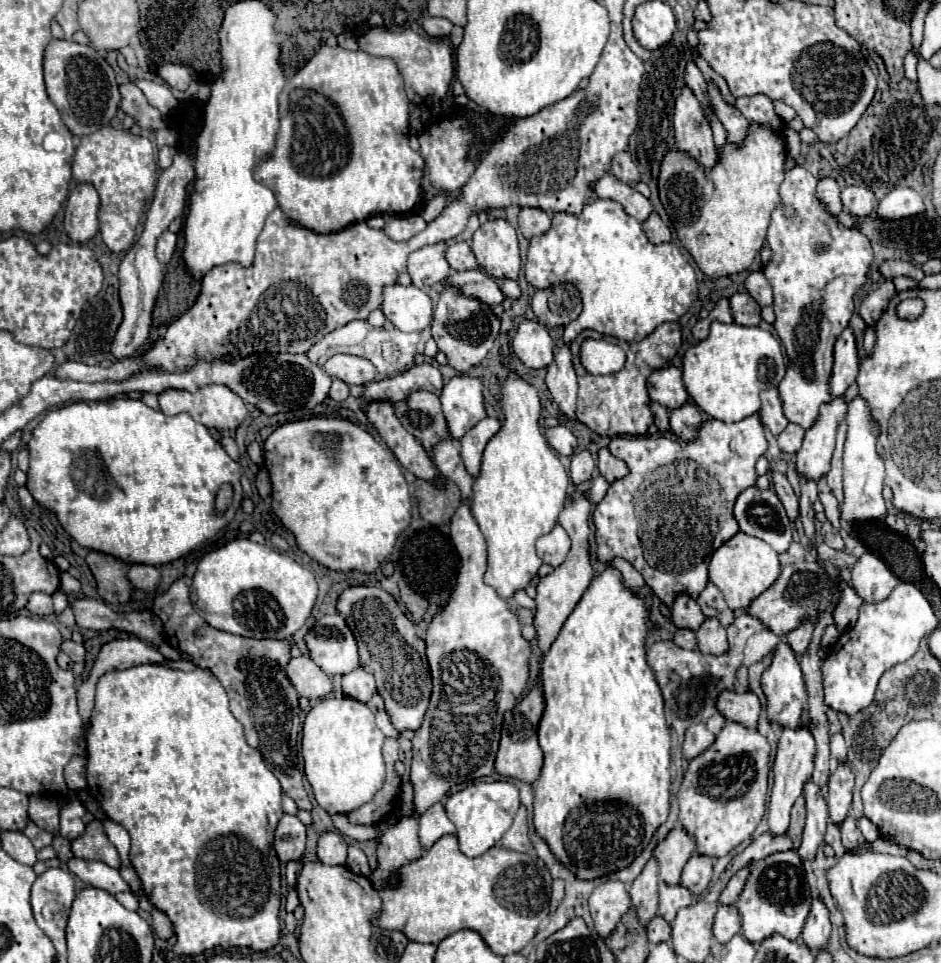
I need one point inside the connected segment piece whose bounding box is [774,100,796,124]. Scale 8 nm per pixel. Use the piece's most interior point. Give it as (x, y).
(786, 113)

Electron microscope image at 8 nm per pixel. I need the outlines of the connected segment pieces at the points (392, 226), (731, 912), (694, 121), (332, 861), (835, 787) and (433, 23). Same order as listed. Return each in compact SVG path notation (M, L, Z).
M392 216L386 220L382 232L396 242L406 242L410 240L414 234L418 234L420 230L426 228L426 222L420 216Z
M718 906L716 918L714 918L714 938L720 944L726 944L732 936L740 932L740 914L736 906Z
M684 88L682 96L676 100L674 110L674 136L676 148L688 154L698 166L712 170L716 166L716 146L712 140L712 130L704 112L694 98L694 94Z
M324 832L318 838L318 858L322 864L330 864L330 866L338 866L346 862L346 838L338 832Z
M840 762L828 778L828 810L834 822L842 822L848 816L852 804L852 790L854 790L854 772L848 762Z
M426 16L424 22L422 22L422 28L428 36L434 36L434 38L446 38L450 36L452 32L452 22L448 22L446 18L432 18L432 16Z

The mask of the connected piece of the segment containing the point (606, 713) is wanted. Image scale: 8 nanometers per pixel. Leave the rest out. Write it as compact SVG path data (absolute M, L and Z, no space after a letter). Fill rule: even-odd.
M608 566L600 576L592 580L586 594L574 608L574 612L564 622L558 638L550 646L550 650L544 654L542 660L542 672L540 672L540 688L544 694L544 714L538 724L538 740L540 748L544 752L544 768L540 778L532 784L534 788L534 828L536 834L548 844L554 858L566 866L576 878L580 880L596 880L608 874L614 874L626 866L632 864L632 860L650 844L654 832L666 822L668 810L670 810L670 732L664 720L664 704L662 704L662 692L658 688L658 682L654 678L654 672L646 664L646 650L644 650L644 638L648 628L648 610L644 606L644 600L636 594L632 594L624 582L622 574Z

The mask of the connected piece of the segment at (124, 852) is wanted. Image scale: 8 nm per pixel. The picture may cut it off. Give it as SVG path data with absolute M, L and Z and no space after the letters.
M104 820L104 830L108 834L108 840L116 846L122 862L130 864L130 860L128 860L128 850L130 850L130 836L128 836L128 832L120 824L116 824L112 820Z

